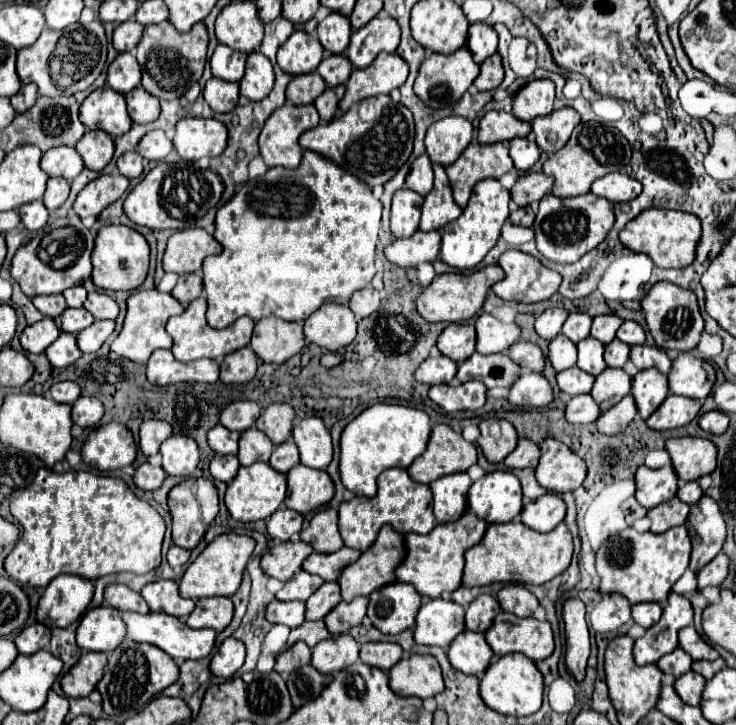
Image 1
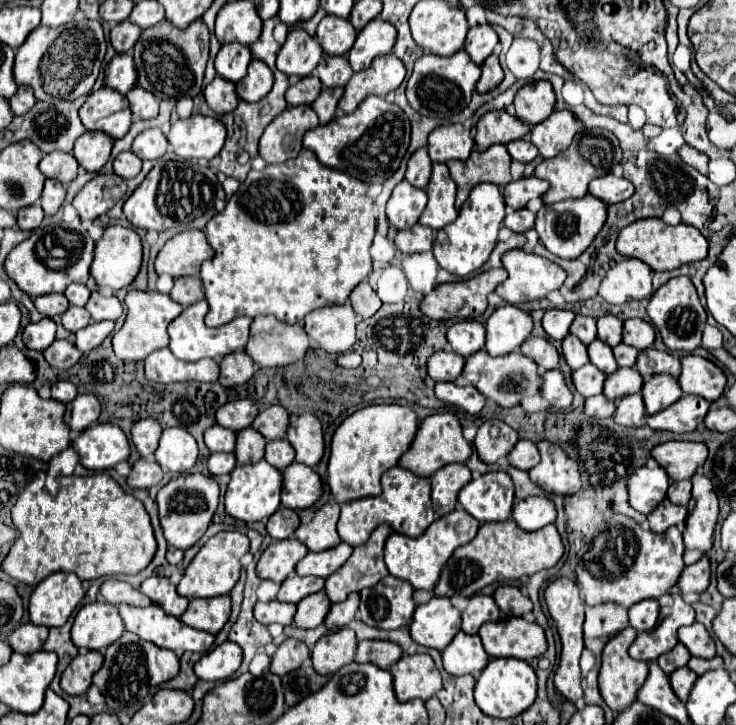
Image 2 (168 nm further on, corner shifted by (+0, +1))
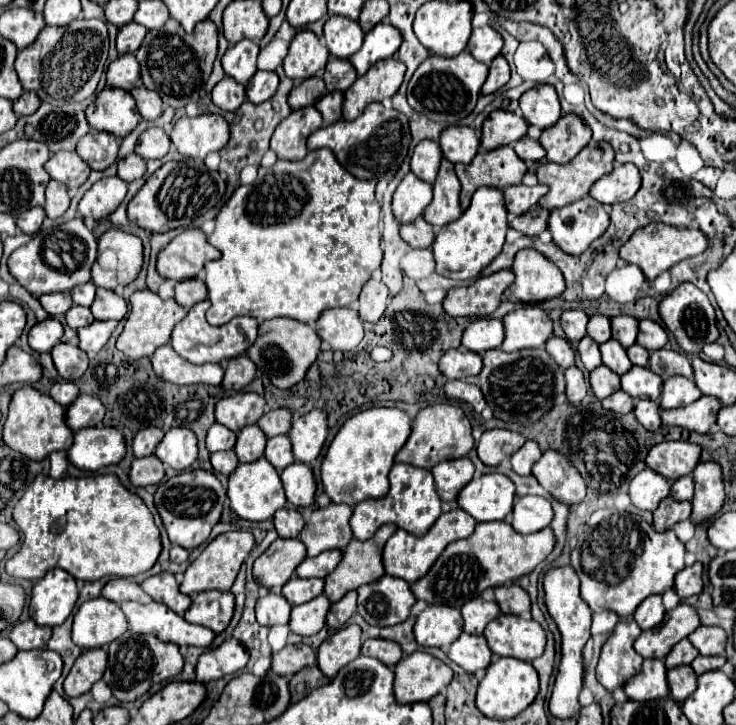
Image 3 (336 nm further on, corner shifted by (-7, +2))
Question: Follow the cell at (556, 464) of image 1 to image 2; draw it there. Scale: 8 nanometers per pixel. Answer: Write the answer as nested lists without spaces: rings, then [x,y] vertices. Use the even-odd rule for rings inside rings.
[[[541,440],[537,444],[541,462],[529,470],[531,480],[549,494],[569,496],[581,488],[579,466],[557,444]]]

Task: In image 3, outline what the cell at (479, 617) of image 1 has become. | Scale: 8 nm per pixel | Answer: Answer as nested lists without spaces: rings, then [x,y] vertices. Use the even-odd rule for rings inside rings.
[[[482,597],[470,599],[464,607],[462,607],[462,617],[464,617],[464,631],[466,633],[482,633],[486,629],[486,625],[500,613],[496,601],[486,601]]]

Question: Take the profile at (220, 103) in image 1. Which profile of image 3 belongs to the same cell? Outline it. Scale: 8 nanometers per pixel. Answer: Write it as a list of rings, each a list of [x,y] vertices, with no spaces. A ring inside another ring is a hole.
[[[224,77],[210,91],[210,99],[222,111],[236,111],[242,105],[242,101],[246,99],[246,87],[240,85],[238,81],[234,81],[232,77]]]

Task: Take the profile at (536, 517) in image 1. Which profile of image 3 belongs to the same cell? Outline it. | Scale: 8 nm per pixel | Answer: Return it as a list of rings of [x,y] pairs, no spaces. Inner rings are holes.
[[[520,497],[512,511],[512,527],[518,533],[536,533],[550,525],[554,511],[544,497]]]

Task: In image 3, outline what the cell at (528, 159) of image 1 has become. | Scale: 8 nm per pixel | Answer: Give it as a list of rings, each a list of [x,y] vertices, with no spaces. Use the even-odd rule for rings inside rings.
[[[526,135],[526,137],[522,137],[520,141],[516,141],[514,151],[516,151],[516,153],[518,153],[518,157],[520,157],[520,159],[524,159],[524,161],[540,161],[540,159],[544,159],[544,157],[546,157],[544,147],[542,147],[538,141],[530,139],[528,135]]]

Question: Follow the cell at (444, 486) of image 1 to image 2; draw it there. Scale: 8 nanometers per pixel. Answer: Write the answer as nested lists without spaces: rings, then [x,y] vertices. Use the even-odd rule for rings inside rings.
[[[449,464],[431,476],[431,500],[435,514],[445,516],[453,512],[459,490],[471,480],[471,472],[465,464]]]

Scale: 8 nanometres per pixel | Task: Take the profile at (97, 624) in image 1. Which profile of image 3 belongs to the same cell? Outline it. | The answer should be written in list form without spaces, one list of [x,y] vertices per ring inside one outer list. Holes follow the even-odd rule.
[[[104,597],[80,605],[72,623],[72,641],[82,647],[102,647],[126,631],[126,617],[118,603]]]

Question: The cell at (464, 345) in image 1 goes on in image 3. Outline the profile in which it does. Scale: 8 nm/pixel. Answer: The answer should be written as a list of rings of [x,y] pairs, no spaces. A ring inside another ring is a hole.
[[[476,319],[472,321],[462,337],[462,345],[474,353],[486,353],[488,349],[500,347],[504,341],[504,325],[500,319]]]

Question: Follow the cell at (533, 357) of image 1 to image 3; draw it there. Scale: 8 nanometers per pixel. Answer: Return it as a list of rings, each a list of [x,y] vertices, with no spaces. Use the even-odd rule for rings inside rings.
[[[550,337],[548,343],[546,343],[546,351],[554,357],[554,361],[562,367],[562,369],[568,369],[574,365],[574,349],[572,345],[562,339],[562,337]]]

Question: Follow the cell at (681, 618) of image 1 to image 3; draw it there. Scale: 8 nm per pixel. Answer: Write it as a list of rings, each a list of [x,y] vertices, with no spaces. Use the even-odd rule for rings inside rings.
[[[680,603],[676,609],[666,611],[666,617],[660,625],[642,631],[642,635],[634,641],[634,649],[644,659],[646,657],[664,659],[670,653],[670,649],[678,641],[688,637],[698,625],[700,625],[698,613],[690,605]]]

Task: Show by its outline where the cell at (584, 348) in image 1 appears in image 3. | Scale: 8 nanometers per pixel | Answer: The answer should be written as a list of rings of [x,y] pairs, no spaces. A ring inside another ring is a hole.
[[[610,339],[610,341],[602,343],[600,353],[602,353],[604,365],[610,367],[618,375],[624,375],[632,367],[632,363],[630,363],[630,359],[626,355],[626,349],[616,339]]]

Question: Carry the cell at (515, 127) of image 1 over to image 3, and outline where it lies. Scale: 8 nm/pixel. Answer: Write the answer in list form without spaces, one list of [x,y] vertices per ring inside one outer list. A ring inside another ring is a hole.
[[[492,111],[484,123],[482,123],[482,137],[480,145],[486,151],[498,149],[502,145],[510,145],[524,137],[528,131],[528,123],[524,117],[518,117],[516,113],[510,111]]]

